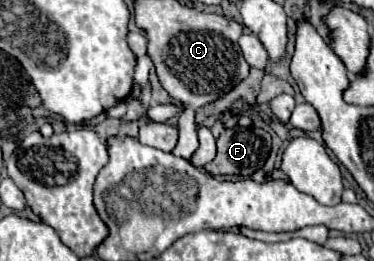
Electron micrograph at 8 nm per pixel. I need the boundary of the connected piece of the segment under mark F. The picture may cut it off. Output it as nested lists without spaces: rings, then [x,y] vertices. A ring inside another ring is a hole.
[[[227,128],[217,138],[217,156],[205,166],[205,170],[213,176],[251,176],[265,164],[269,148],[271,136],[261,128]]]

